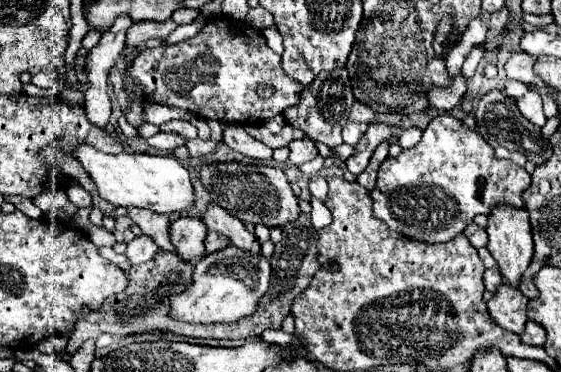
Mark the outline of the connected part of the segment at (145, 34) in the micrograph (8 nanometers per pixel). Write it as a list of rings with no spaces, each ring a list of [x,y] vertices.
[[[168,18],[168,22],[136,22],[136,24],[132,24],[132,28],[128,28],[126,40],[128,40],[128,46],[140,46],[148,38],[164,40],[176,28],[178,28],[178,24],[172,18]]]

